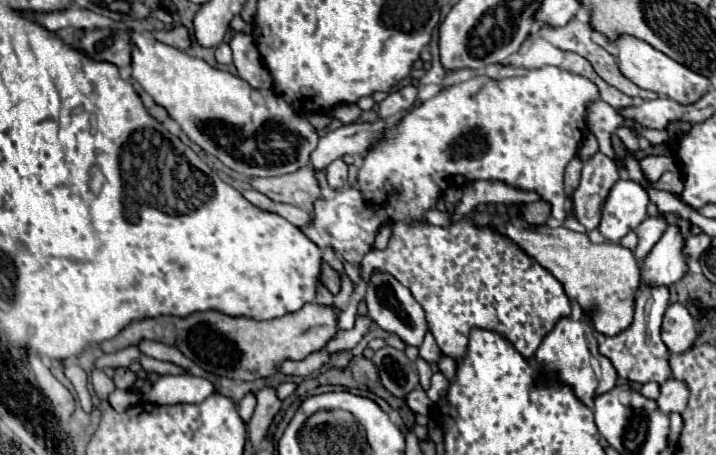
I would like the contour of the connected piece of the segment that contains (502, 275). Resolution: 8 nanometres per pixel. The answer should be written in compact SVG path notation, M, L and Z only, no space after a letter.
M471 213L465 221L453 223L449 227L395 223L389 245L381 251L371 249L361 261L361 279L365 283L369 283L375 271L389 273L413 293L417 303L425 309L429 329L439 349L455 363L461 363L465 359L469 333L475 327L503 335L525 359L531 359L537 347L541 345L543 337L551 333L553 325L561 317L571 315L571 303L563 291L563 285L535 259L527 257L517 245L513 245L509 239L489 229L491 223L493 223L491 213Z

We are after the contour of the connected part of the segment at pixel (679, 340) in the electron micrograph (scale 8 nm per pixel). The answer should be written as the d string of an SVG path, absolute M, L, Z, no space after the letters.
M681 303L669 305L665 311L665 321L661 325L661 339L669 353L685 353L697 339L695 317Z

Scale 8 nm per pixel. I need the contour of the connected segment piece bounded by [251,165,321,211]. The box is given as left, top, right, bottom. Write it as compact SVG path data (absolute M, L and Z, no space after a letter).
M311 165L289 175L281 175L281 177L267 177L267 179L253 177L251 187L267 195L271 201L291 203L307 211L311 211L313 201L321 197L319 185L315 181L315 171Z

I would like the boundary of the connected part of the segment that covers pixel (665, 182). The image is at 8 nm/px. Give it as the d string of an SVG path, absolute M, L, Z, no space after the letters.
M663 173L663 177L657 183L649 183L649 185L663 189L663 191L679 193L681 191L681 175L679 173Z

